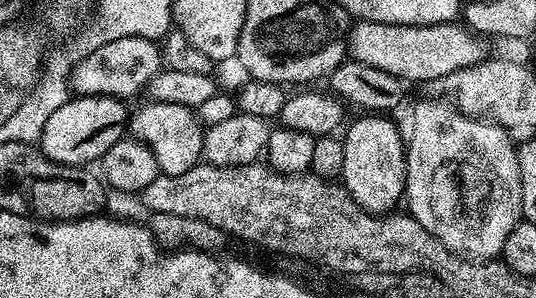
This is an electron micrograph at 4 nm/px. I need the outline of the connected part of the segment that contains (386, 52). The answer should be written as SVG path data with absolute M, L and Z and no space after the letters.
M356 21L351 33L347 36L347 52L354 61L365 64L369 68L381 68L381 72L389 72L389 76L397 76L400 82L424 82L430 84L449 76L449 72L457 72L461 68L469 68L484 61L488 57L483 47L484 39L472 32L466 25L455 22L442 22L428 26L410 26L409 24L385 24L384 22Z

